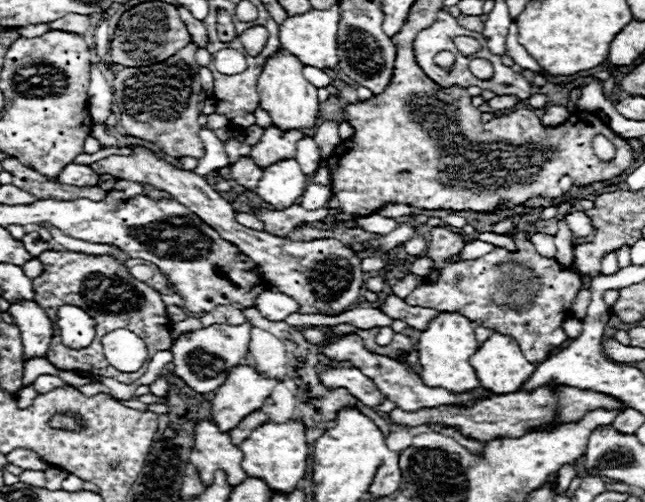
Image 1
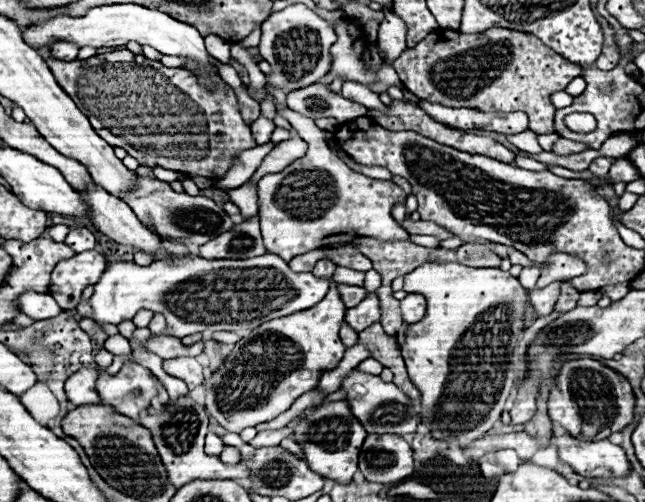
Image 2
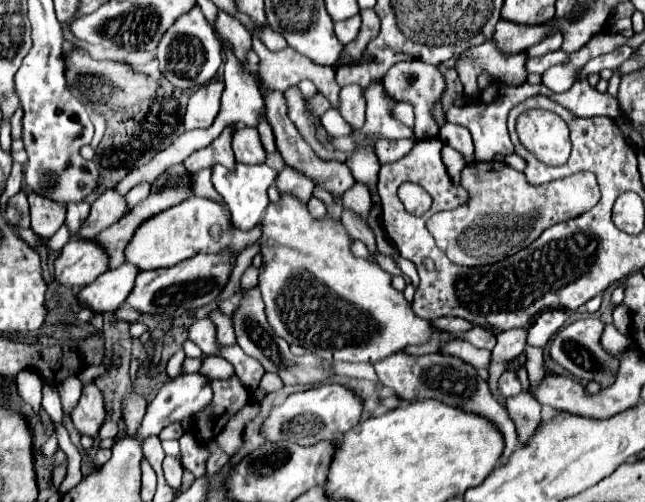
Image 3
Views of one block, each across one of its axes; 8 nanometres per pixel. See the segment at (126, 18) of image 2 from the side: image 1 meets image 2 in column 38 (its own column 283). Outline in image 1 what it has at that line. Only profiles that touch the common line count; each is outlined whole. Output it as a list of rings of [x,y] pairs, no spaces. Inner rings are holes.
[[[334,4],[328,10],[308,10],[304,14],[288,16],[280,24],[280,44],[284,50],[294,54],[300,62],[316,66],[320,70],[334,68],[338,64],[338,44],[336,44],[336,30],[338,30],[338,4]]]

